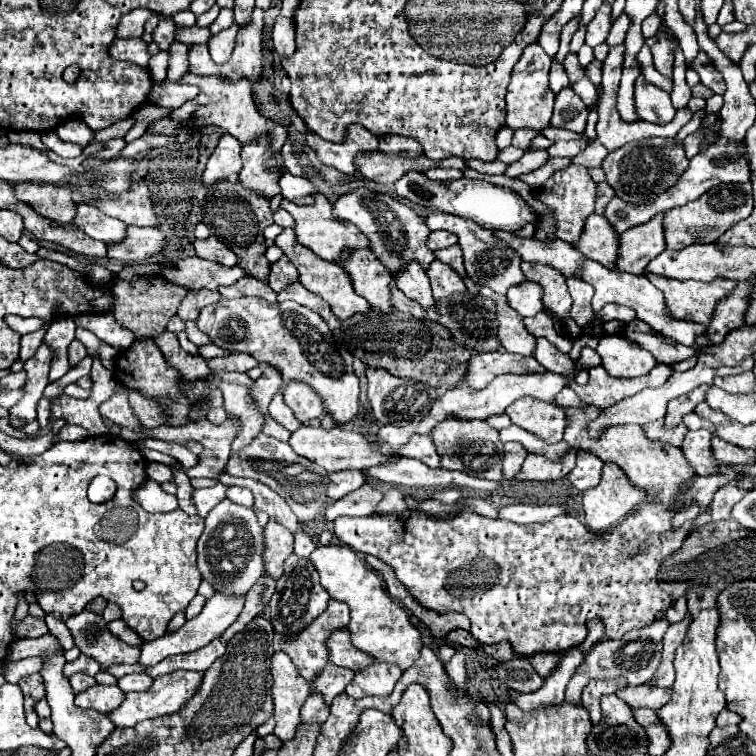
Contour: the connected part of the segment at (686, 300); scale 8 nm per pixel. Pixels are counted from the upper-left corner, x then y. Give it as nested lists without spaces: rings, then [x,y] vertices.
[[[645,274],[663,294],[665,306],[675,320],[707,324],[715,302],[729,294],[737,282],[727,278],[717,278],[713,282],[695,282],[695,280],[671,280],[657,274]]]

